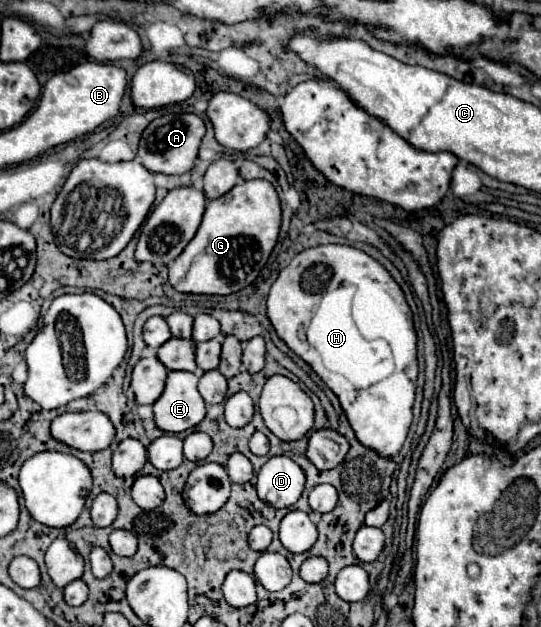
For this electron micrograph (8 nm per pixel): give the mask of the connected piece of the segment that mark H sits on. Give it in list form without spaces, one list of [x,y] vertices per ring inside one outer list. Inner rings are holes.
[[[316,246],[296,254],[278,274],[268,294],[266,314],[286,346],[310,364],[322,382],[338,396],[358,442],[378,452],[382,458],[394,458],[400,452],[412,424],[412,404],[418,376],[416,332],[412,316],[408,318],[402,294],[402,316],[396,318],[396,322],[402,322],[402,332],[392,334],[390,340],[366,340],[352,318],[352,298],[356,292],[352,278],[372,278],[376,286],[398,286],[384,266],[352,246]]]

